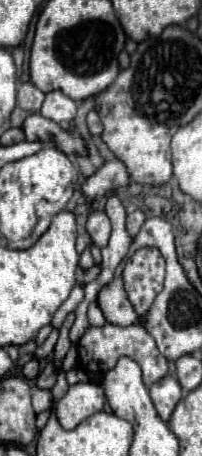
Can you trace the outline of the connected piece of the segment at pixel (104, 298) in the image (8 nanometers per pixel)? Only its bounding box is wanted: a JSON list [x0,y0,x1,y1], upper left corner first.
[98,261,136,327]

